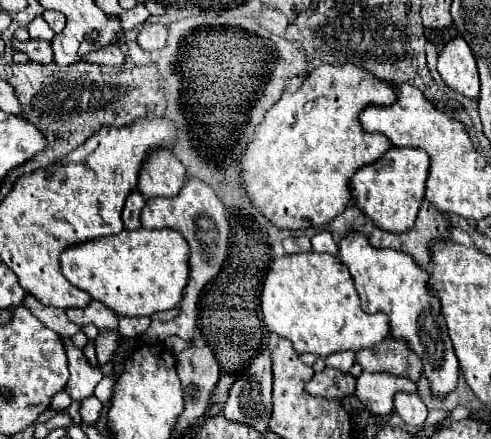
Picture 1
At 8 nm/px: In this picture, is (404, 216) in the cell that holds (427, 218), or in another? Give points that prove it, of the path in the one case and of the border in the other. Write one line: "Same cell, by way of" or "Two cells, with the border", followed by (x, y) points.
Two cells, with the border (377, 228), (393, 234), (407, 233), (414, 226), (420, 205), (425, 198)

